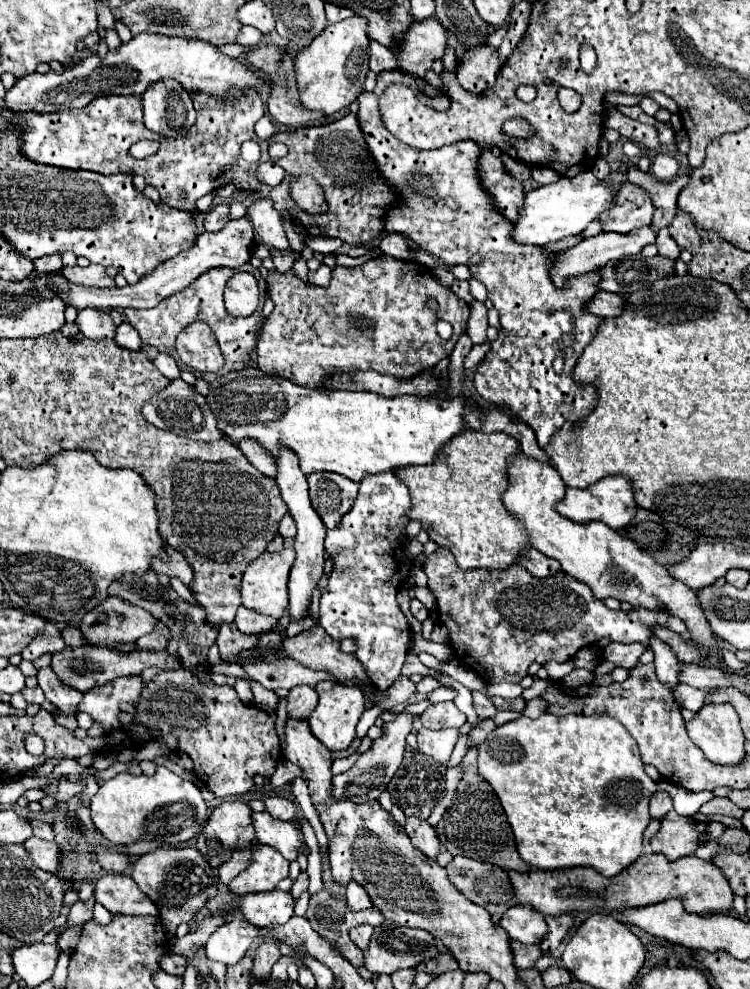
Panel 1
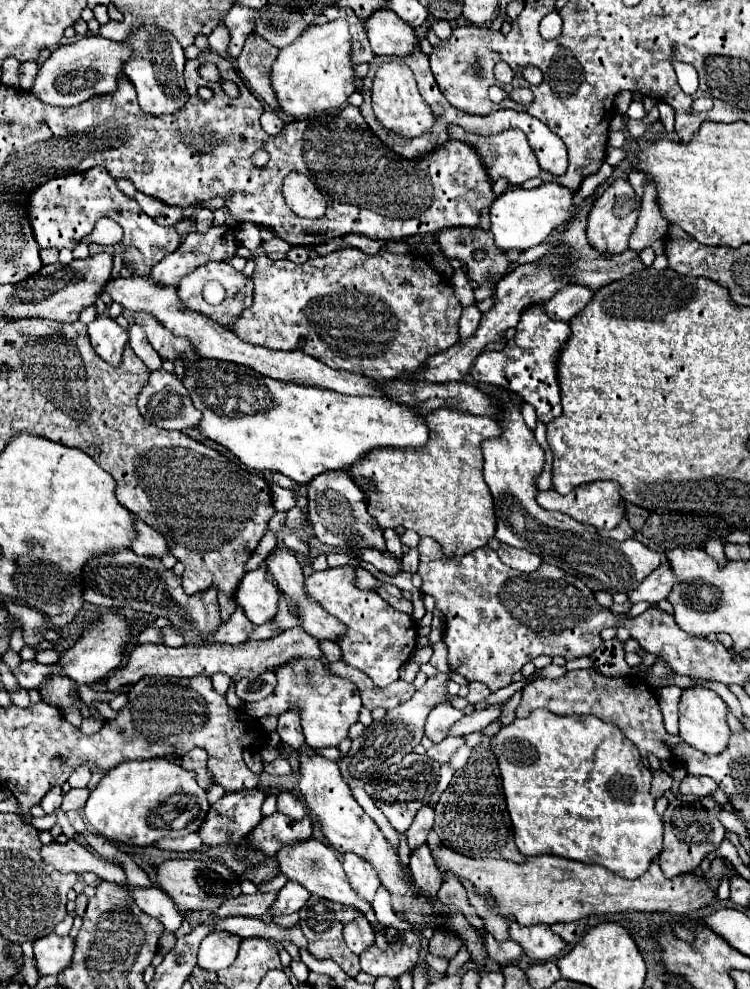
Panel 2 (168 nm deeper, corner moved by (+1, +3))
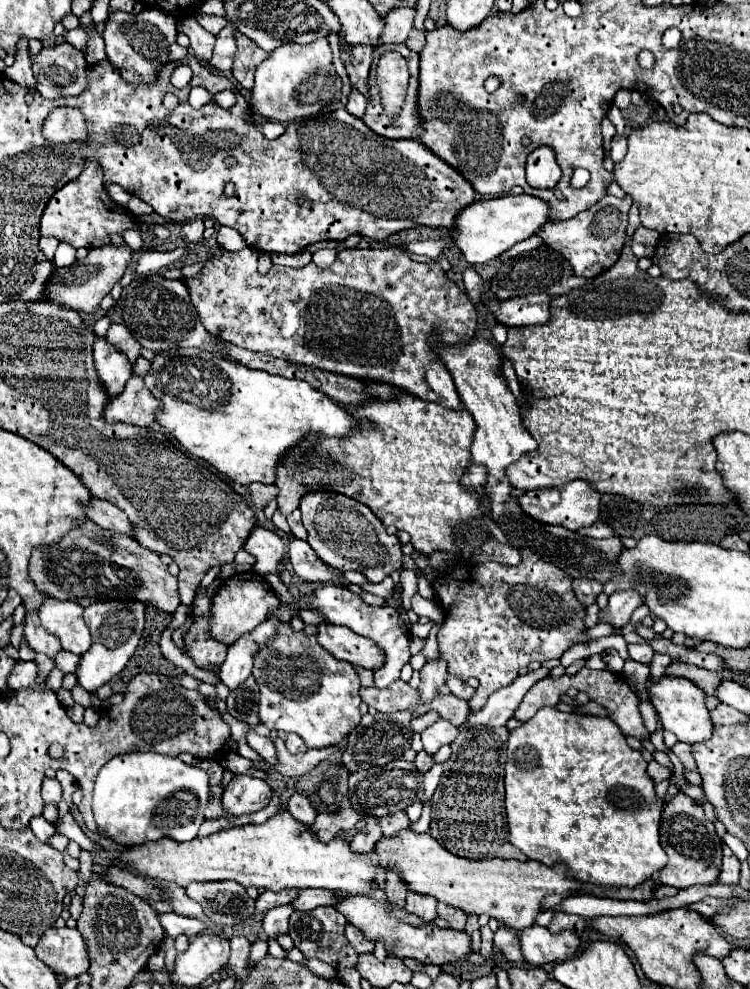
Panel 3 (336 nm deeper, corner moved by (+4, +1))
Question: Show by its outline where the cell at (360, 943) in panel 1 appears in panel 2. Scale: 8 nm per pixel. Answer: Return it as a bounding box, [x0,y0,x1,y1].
[344,917,374,955]

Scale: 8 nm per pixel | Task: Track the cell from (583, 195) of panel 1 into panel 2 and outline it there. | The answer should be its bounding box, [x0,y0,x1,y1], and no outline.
[490,183,576,251]

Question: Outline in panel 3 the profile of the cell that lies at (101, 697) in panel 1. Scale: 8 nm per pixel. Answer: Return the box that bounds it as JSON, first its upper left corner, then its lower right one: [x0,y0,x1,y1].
[7,661,37,689]

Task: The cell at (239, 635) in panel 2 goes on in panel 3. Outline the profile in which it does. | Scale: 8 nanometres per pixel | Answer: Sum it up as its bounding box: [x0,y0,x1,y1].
[185,591,227,669]

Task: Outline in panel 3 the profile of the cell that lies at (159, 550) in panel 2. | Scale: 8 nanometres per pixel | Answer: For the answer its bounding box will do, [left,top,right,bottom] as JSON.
[85,497,133,537]

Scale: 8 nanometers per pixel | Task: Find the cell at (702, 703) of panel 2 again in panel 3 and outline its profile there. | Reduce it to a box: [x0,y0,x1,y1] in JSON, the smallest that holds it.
[649,675,713,743]

